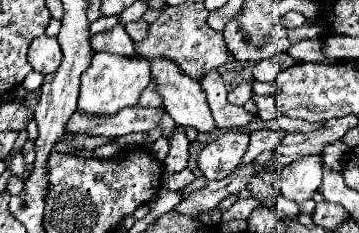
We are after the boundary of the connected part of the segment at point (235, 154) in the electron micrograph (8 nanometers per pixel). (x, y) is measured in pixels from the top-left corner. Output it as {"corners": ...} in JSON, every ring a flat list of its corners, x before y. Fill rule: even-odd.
{"corners":[[225,132,217,140,209,142,199,154,199,168,209,180,219,180,229,176,239,164,241,156,249,146,249,134,245,132]]}

